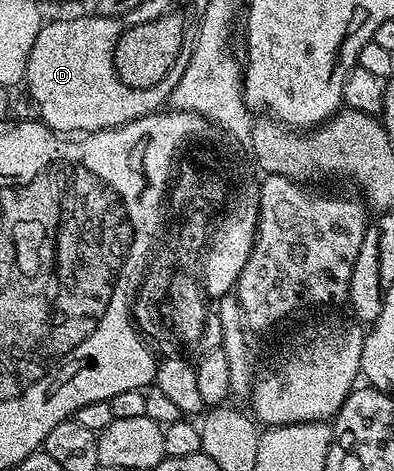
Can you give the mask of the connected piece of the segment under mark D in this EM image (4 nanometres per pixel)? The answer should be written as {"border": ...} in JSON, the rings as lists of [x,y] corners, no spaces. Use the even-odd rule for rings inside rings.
{"border":[[[88,17],[61,18],[58,22],[46,21],[41,27],[39,36],[35,36],[35,44],[31,48],[25,69],[24,85],[39,104],[42,113],[40,121],[65,136],[84,136],[100,130],[110,130],[131,120],[139,120],[148,114],[156,114],[162,109],[158,102],[149,102],[149,94],[153,94],[153,86],[131,88],[123,84],[123,80],[119,80],[113,63],[113,53],[117,41],[121,39],[122,23],[116,18]]]}

